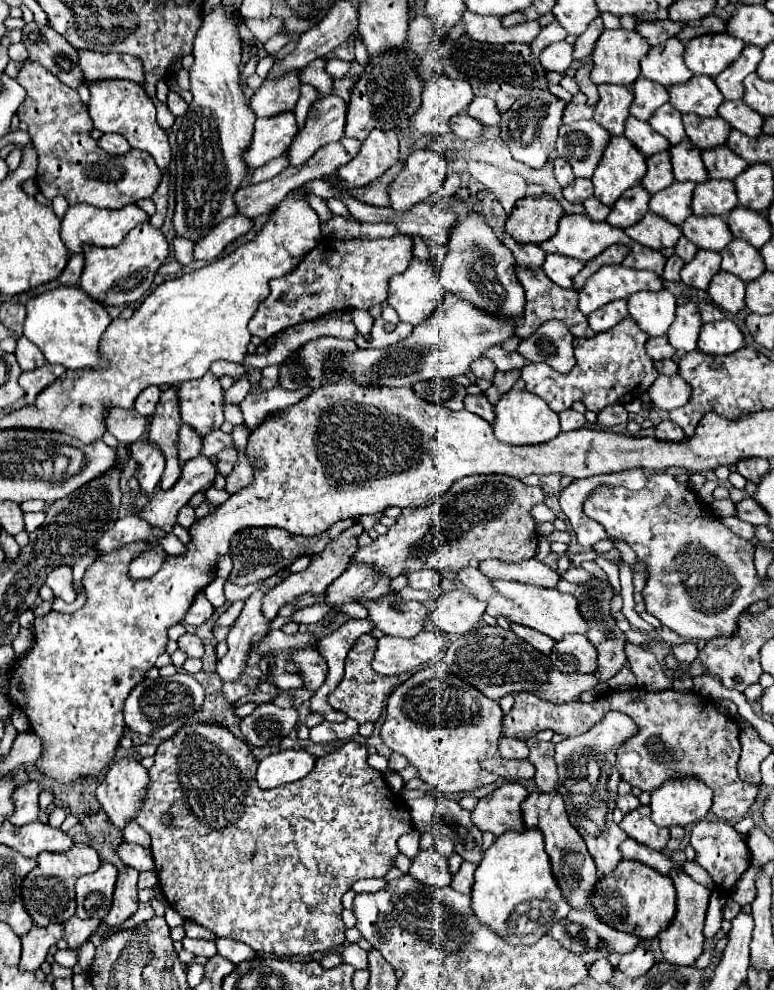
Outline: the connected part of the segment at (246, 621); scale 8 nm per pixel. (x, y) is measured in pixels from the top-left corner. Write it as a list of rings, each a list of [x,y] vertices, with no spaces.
[[[259,589],[245,601],[245,607],[243,607],[241,615],[237,617],[237,621],[229,629],[229,635],[225,639],[227,645],[229,645],[229,651],[217,663],[217,673],[223,681],[233,683],[245,673],[251,643],[253,643],[255,635],[257,633],[265,635],[267,629],[269,629],[269,621],[261,613],[263,593],[265,593],[265,589]]]

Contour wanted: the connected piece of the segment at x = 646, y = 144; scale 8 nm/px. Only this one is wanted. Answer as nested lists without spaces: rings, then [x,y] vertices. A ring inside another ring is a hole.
[[[629,117],[625,121],[625,137],[645,155],[651,157],[655,153],[661,153],[665,149],[669,149],[669,141],[665,137],[661,137],[657,131],[653,131],[653,127],[647,121],[639,121],[635,117]]]

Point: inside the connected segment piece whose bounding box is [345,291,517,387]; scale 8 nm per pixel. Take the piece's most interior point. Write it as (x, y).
(457, 333)

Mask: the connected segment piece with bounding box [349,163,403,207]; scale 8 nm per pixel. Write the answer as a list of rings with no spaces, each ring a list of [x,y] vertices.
[[[403,163],[393,165],[389,171],[385,171],[385,175],[377,177],[373,183],[361,187],[361,189],[349,189],[351,195],[355,195],[355,199],[361,199],[361,203],[371,203],[375,207],[383,207],[387,205],[387,185],[393,181],[393,177],[401,171]]]

